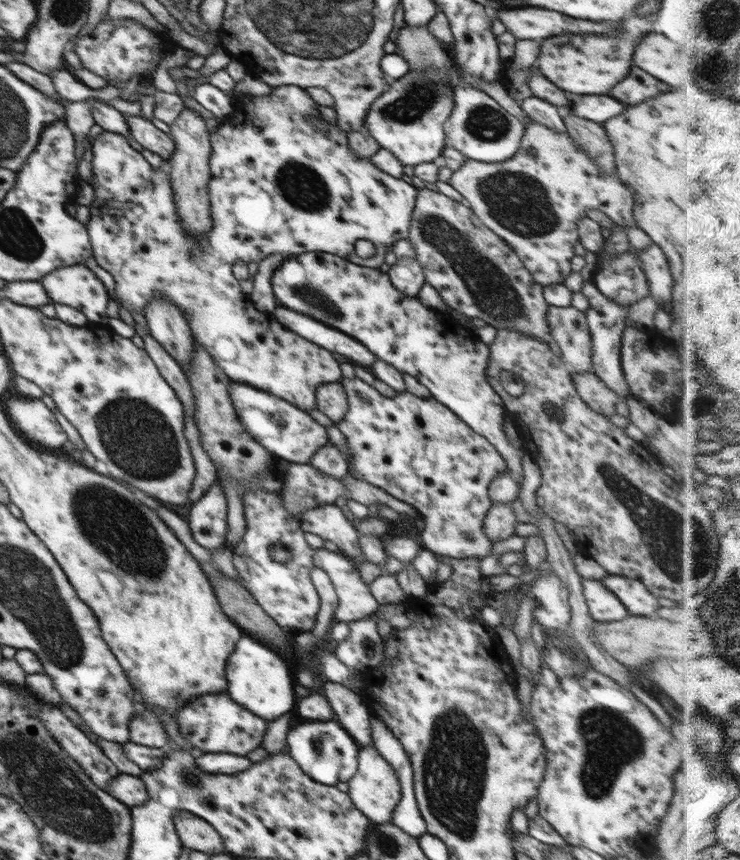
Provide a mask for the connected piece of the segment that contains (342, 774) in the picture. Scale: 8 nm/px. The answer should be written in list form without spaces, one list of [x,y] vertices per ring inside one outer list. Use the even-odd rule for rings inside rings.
[[[336,720],[299,721],[286,735],[288,753],[311,779],[324,786],[348,783],[358,769],[359,748],[348,731]]]

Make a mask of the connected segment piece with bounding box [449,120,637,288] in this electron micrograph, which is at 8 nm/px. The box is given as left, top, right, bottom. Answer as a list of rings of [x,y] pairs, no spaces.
[[[533,120],[525,127],[520,148],[512,158],[503,163],[465,158],[464,164],[452,173],[449,183],[470,203],[474,214],[512,248],[530,272],[532,279],[543,288],[563,283],[571,274],[571,259],[575,256],[574,243],[579,240],[576,222],[585,216],[588,210],[602,212],[605,219],[612,220],[621,227],[634,227],[637,223],[633,217],[633,194],[616,173],[602,172],[600,167],[573,143],[567,132],[554,132]]]

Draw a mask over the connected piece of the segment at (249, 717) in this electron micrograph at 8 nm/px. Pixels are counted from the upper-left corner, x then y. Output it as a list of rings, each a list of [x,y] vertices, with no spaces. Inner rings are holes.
[[[211,692],[193,698],[189,702],[186,708],[177,712],[176,719],[179,724],[179,733],[193,748],[204,753],[228,753],[246,757],[262,744],[269,721],[260,718],[257,714],[252,714],[252,711],[234,702],[227,693]]]

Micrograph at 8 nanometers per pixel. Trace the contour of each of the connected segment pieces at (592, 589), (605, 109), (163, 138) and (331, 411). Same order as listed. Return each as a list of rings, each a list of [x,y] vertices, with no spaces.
[[[581,579],[581,585],[587,607],[595,621],[619,621],[630,614],[622,601],[601,580]]]
[[[590,94],[590,98],[578,98],[572,100],[572,114],[592,120],[592,122],[606,122],[614,116],[618,116],[626,106],[622,106],[618,100],[610,98],[610,96],[594,96]]]
[[[124,114],[124,116],[130,129],[129,137],[135,145],[139,148],[146,148],[146,150],[150,150],[154,154],[159,154],[165,162],[170,160],[175,151],[175,142],[169,134],[156,128],[141,115],[128,116]]]
[[[330,382],[316,388],[316,408],[335,424],[340,422],[348,412],[348,400],[343,384]]]

